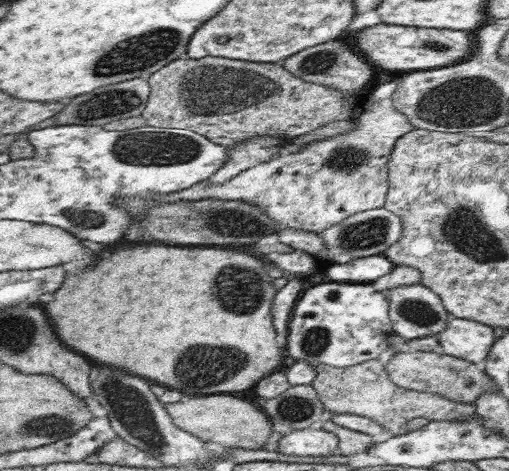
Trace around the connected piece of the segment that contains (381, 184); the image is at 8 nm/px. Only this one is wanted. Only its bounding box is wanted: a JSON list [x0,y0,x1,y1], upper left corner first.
[155,96,412,234]

